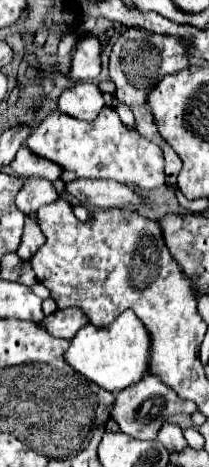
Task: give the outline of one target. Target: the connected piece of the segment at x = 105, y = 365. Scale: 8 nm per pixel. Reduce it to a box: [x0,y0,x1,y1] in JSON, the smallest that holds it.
[65,312,151,392]

